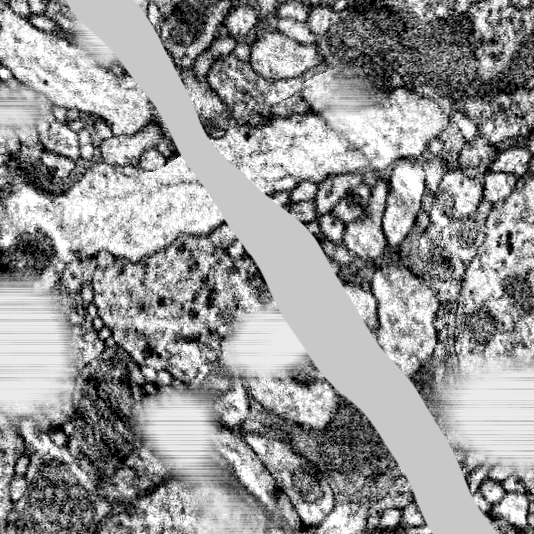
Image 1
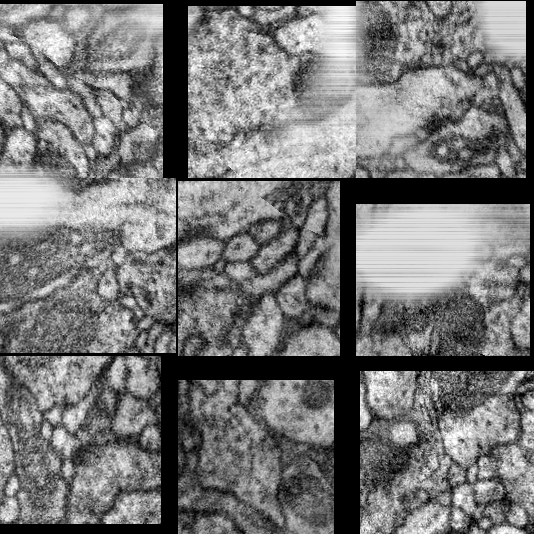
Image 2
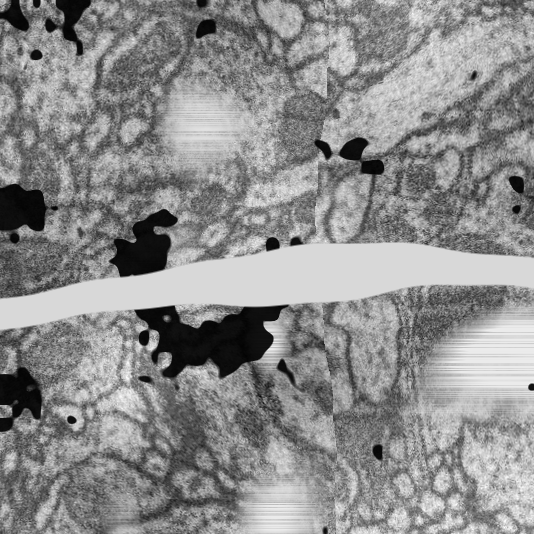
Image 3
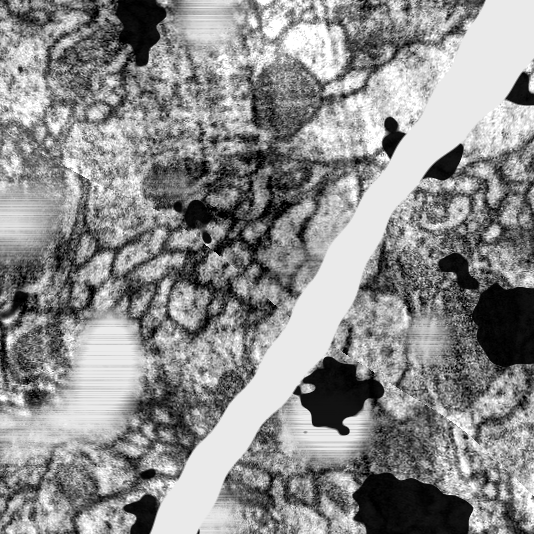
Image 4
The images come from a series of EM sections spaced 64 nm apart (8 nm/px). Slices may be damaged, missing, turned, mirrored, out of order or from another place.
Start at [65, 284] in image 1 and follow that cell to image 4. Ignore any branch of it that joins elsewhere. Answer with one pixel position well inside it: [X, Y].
[69, 353]

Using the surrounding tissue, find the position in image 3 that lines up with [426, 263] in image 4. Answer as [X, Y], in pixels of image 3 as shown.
[411, 226]

